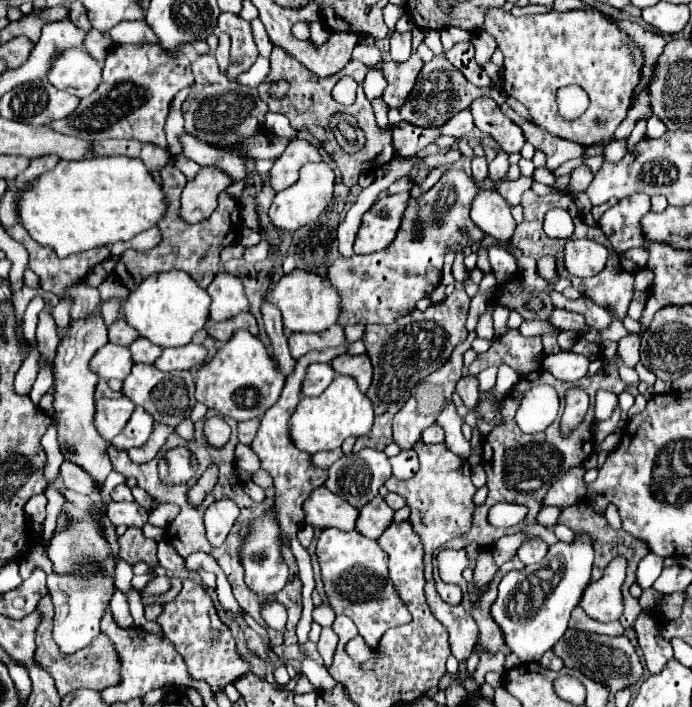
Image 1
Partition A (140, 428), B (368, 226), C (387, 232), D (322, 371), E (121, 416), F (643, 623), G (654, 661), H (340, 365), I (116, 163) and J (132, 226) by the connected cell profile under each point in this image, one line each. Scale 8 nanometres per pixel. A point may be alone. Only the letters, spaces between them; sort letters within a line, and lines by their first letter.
A
B C
D
E
F G
H
I J

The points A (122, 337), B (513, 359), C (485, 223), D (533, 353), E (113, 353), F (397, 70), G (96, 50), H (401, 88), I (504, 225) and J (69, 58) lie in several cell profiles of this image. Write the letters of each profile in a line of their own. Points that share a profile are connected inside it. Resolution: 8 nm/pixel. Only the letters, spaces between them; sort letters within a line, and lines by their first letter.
A
B D
C I
E
F H
G
J

